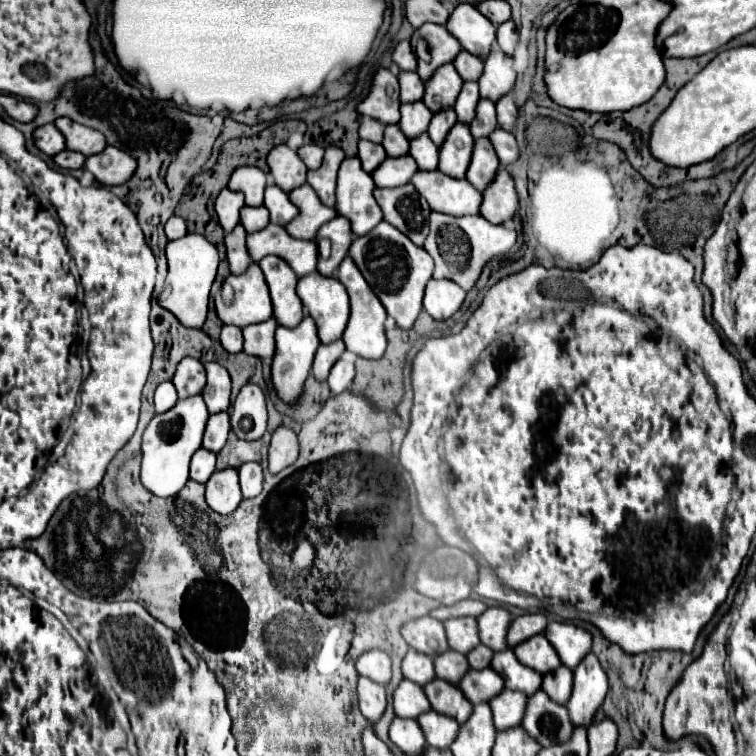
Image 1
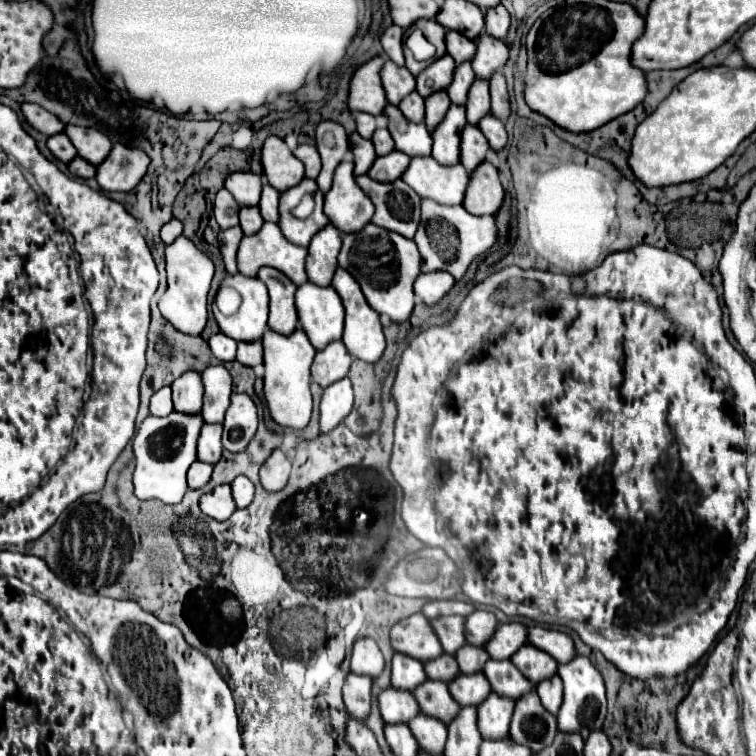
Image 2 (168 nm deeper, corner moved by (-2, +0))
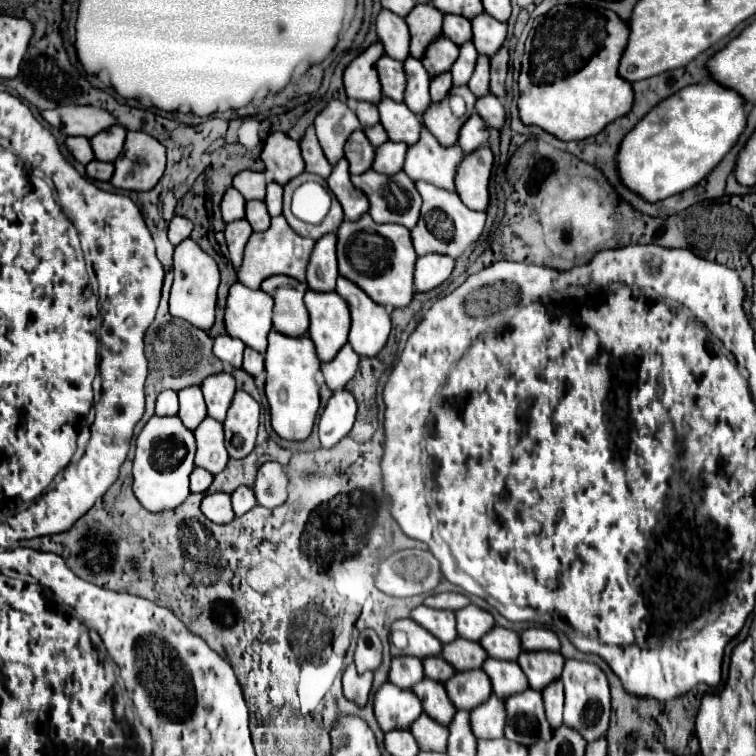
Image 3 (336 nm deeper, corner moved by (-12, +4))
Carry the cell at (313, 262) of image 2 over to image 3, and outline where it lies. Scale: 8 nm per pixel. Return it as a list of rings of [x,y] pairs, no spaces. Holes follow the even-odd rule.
[[[326,234],[314,246],[308,264],[308,286],[312,290],[330,292],[336,286],[338,262],[336,262],[336,234]]]

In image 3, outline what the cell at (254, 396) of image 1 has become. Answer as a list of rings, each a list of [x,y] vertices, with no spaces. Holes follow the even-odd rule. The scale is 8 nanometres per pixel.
[[[238,390],[224,420],[226,450],[232,458],[244,458],[254,450],[260,424],[260,404],[244,390]]]

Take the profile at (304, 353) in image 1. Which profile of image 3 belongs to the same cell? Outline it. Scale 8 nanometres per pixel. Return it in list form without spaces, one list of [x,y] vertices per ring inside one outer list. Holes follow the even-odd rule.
[[[276,330],[268,334],[266,350],[266,398],[270,404],[270,420],[276,434],[284,440],[306,440],[314,428],[320,398],[316,372],[320,370],[320,360],[316,346],[308,336],[284,336]]]

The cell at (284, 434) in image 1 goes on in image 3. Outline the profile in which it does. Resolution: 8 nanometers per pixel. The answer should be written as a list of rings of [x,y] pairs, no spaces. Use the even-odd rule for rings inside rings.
[[[266,462],[260,466],[256,484],[254,484],[254,494],[258,504],[266,508],[276,508],[288,498],[288,474],[282,464],[278,462]]]

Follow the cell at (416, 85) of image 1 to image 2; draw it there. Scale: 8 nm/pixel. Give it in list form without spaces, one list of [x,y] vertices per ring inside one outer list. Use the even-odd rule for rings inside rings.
[[[390,60],[384,62],[380,70],[380,78],[382,78],[382,86],[384,86],[384,92],[390,104],[400,104],[400,100],[408,96],[410,92],[414,92],[416,88],[414,76],[406,68],[396,66]]]

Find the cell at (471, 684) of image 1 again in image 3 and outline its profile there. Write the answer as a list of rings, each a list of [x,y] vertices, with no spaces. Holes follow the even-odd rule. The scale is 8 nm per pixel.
[[[484,670],[458,672],[446,684],[448,696],[458,710],[472,710],[486,702],[492,694],[492,682]]]

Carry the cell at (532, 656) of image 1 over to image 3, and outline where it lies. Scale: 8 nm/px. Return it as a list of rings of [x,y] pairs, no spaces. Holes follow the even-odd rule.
[[[524,650],[518,656],[518,664],[524,670],[530,688],[534,690],[544,690],[552,680],[560,678],[562,668],[564,668],[564,656],[560,652],[528,652]]]

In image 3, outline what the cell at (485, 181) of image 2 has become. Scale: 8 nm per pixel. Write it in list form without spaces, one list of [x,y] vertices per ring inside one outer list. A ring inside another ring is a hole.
[[[488,146],[478,148],[468,154],[460,164],[456,174],[456,194],[466,202],[470,210],[486,212],[490,204],[490,172],[494,164],[494,154]]]

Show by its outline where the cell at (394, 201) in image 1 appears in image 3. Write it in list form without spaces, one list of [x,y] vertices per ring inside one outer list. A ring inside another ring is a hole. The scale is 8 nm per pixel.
[[[368,170],[360,176],[352,176],[352,182],[358,190],[362,190],[368,200],[370,200],[370,216],[374,218],[374,222],[386,224],[402,224],[406,228],[414,228],[418,224],[420,218],[420,206],[422,206],[422,198],[414,186],[414,182],[404,174],[394,174],[394,176],[386,176],[386,174],[378,174],[374,170]]]

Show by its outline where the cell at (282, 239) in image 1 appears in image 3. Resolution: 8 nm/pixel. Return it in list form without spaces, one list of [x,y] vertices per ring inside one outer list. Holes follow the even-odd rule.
[[[282,216],[272,218],[272,226],[266,232],[254,232],[248,240],[242,268],[238,270],[238,280],[250,288],[260,288],[262,280],[272,274],[286,274],[300,282],[306,282],[306,266],[314,250],[314,240],[298,236]]]

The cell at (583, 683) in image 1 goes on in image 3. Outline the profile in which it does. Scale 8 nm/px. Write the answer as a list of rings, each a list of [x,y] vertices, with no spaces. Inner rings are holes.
[[[566,660],[562,672],[566,704],[564,704],[564,724],[584,734],[588,742],[602,738],[608,730],[610,722],[610,686],[606,674],[592,662],[582,660]]]

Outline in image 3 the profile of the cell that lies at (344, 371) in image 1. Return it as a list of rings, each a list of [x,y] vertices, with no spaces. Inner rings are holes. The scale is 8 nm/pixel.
[[[340,388],[332,394],[318,422],[318,436],[324,448],[332,448],[336,442],[348,436],[348,432],[354,426],[356,412],[358,402],[350,390]]]

